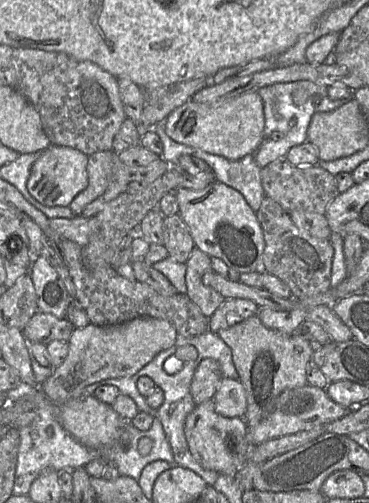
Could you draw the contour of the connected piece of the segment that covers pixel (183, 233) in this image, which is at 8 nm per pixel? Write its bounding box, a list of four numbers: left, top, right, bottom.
[163,214,194,263]

